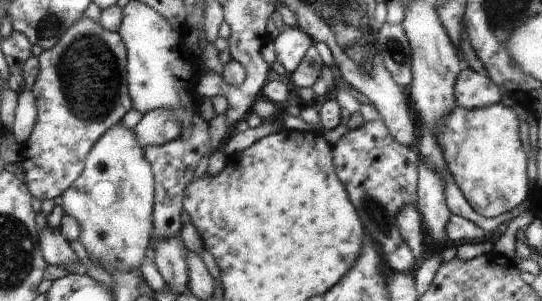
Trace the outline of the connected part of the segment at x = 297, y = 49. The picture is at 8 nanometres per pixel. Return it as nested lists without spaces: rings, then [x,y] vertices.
[[[283,27],[274,40],[275,56],[272,57],[272,59],[279,62],[287,73],[292,73],[299,64],[301,64],[305,52],[307,52],[313,44],[315,44],[315,42],[299,27]]]

